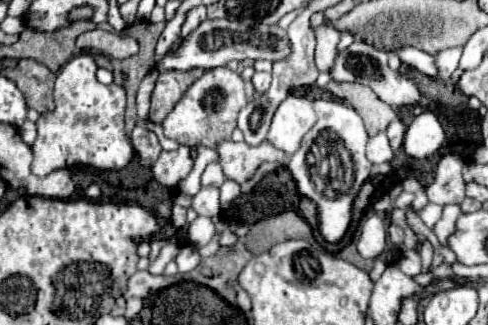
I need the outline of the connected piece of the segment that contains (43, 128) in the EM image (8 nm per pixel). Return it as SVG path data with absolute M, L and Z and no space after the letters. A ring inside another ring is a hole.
M82 53L74 56L68 64L64 64L56 76L56 84L54 84L54 110L46 112L38 118L36 128L38 128L38 136L36 142L32 144L32 152L34 152L34 174L37 176L45 176L52 171L60 168L71 169L72 166L94 166L100 170L120 170L124 168L132 156L134 150L128 144L126 132L124 132L124 110L126 110L126 90L122 84L100 84L94 78L94 64L89 64L91 54Z

